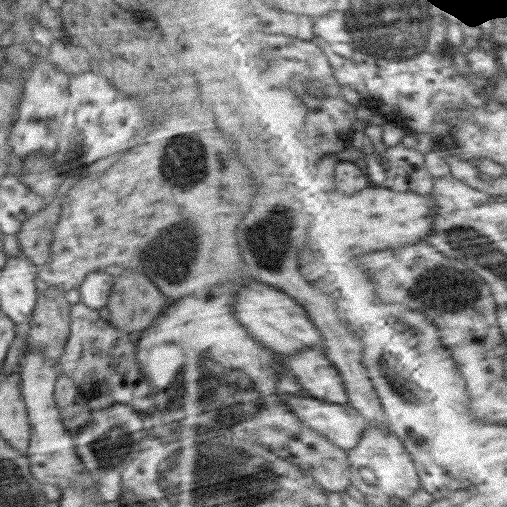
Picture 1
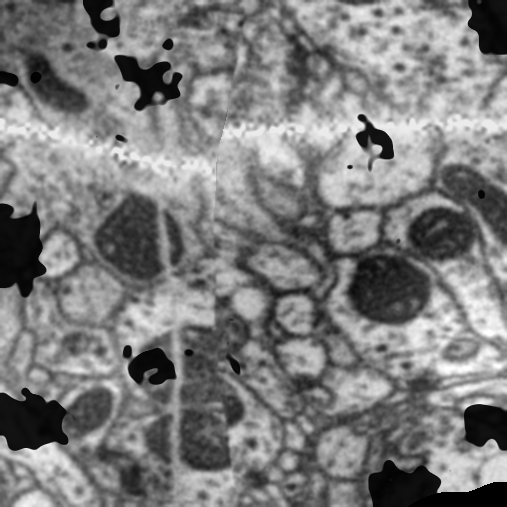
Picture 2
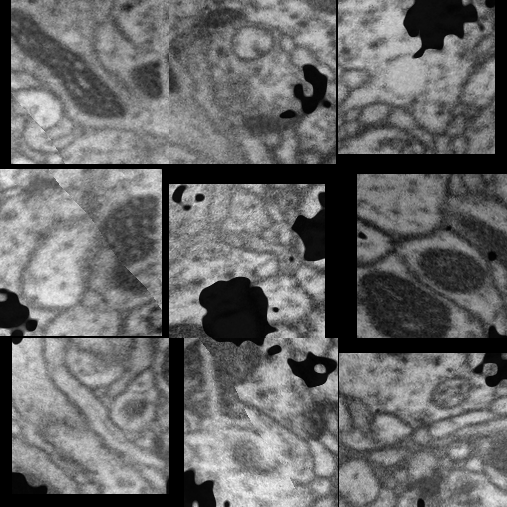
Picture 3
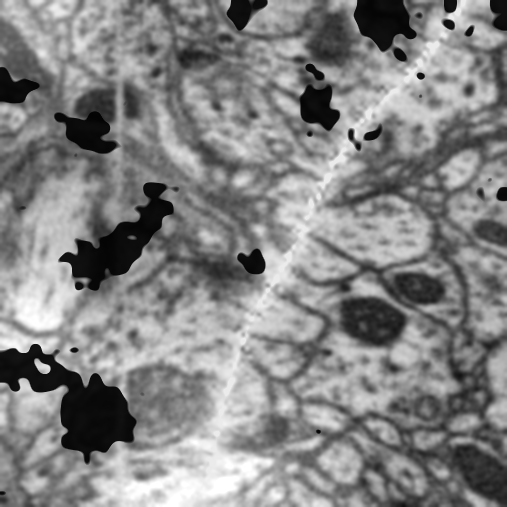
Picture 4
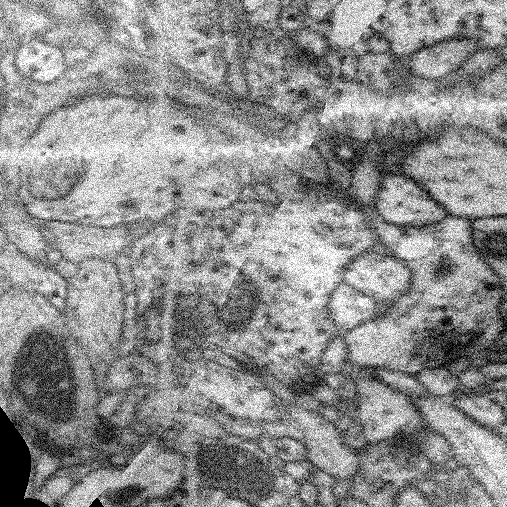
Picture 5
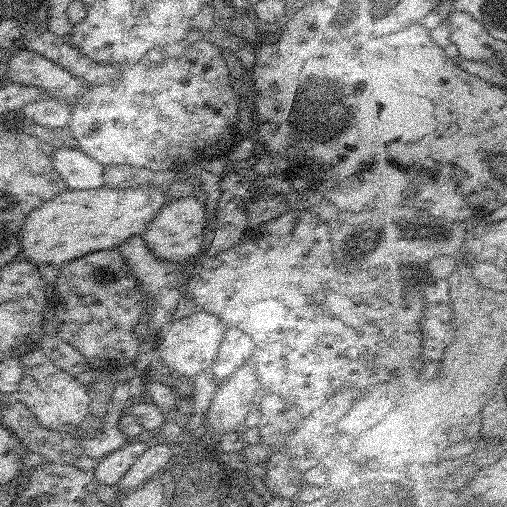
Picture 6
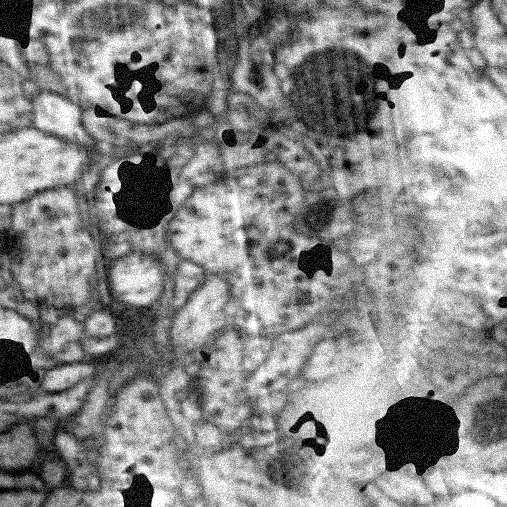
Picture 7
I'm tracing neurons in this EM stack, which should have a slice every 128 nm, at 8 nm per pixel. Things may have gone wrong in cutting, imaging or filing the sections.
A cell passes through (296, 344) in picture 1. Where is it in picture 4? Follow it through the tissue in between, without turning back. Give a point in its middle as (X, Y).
(279, 318)

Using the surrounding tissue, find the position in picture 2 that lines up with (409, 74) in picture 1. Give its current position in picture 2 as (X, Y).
(370, 14)

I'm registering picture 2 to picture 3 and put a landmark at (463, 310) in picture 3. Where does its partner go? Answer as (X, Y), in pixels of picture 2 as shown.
(449, 280)

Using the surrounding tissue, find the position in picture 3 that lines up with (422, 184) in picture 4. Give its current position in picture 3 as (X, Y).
(435, 116)

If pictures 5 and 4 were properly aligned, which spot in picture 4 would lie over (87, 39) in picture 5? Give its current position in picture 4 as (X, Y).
(51, 88)

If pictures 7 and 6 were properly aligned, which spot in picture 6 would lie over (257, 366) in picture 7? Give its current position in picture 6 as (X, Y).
(305, 419)

